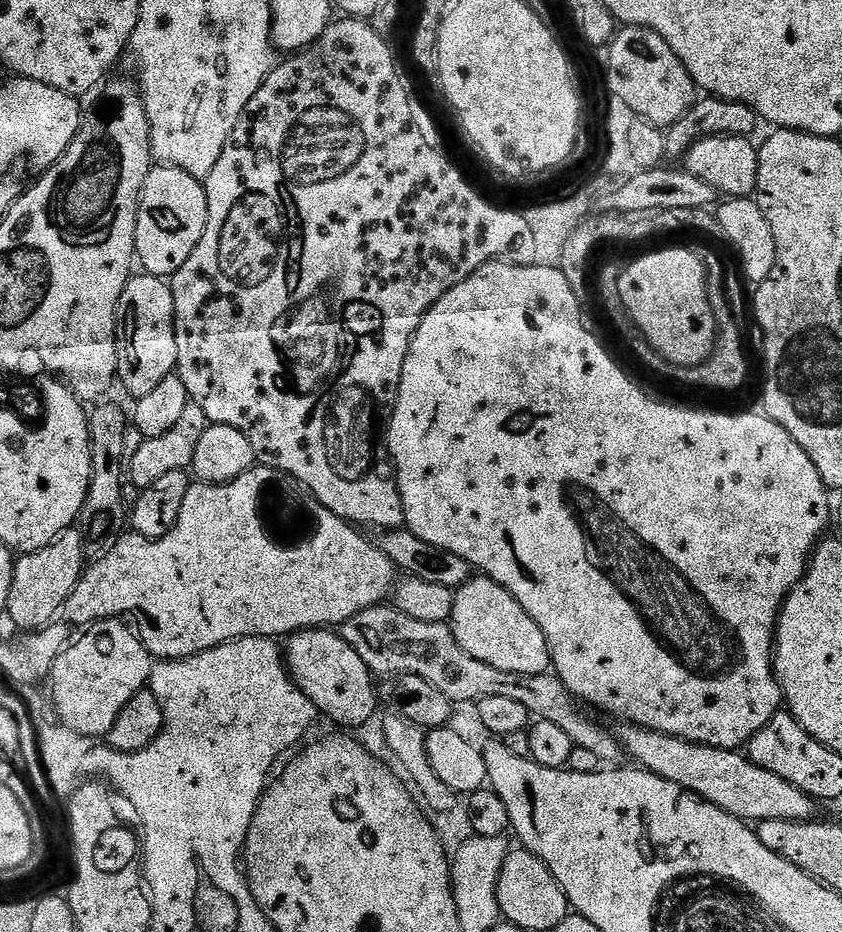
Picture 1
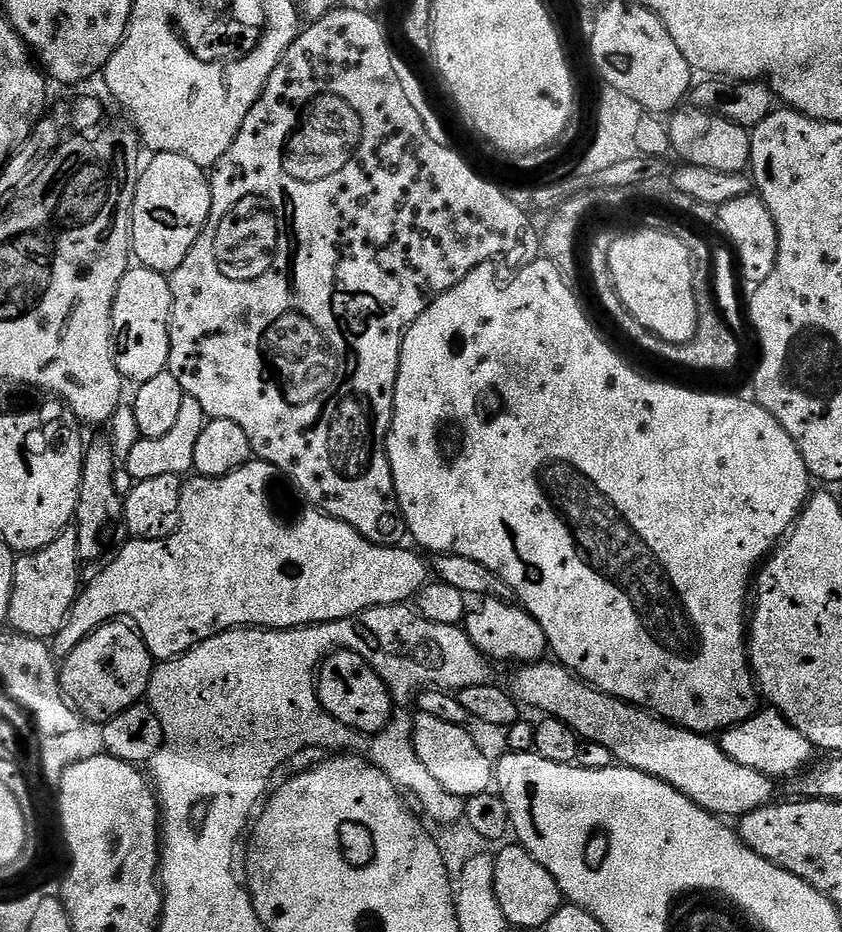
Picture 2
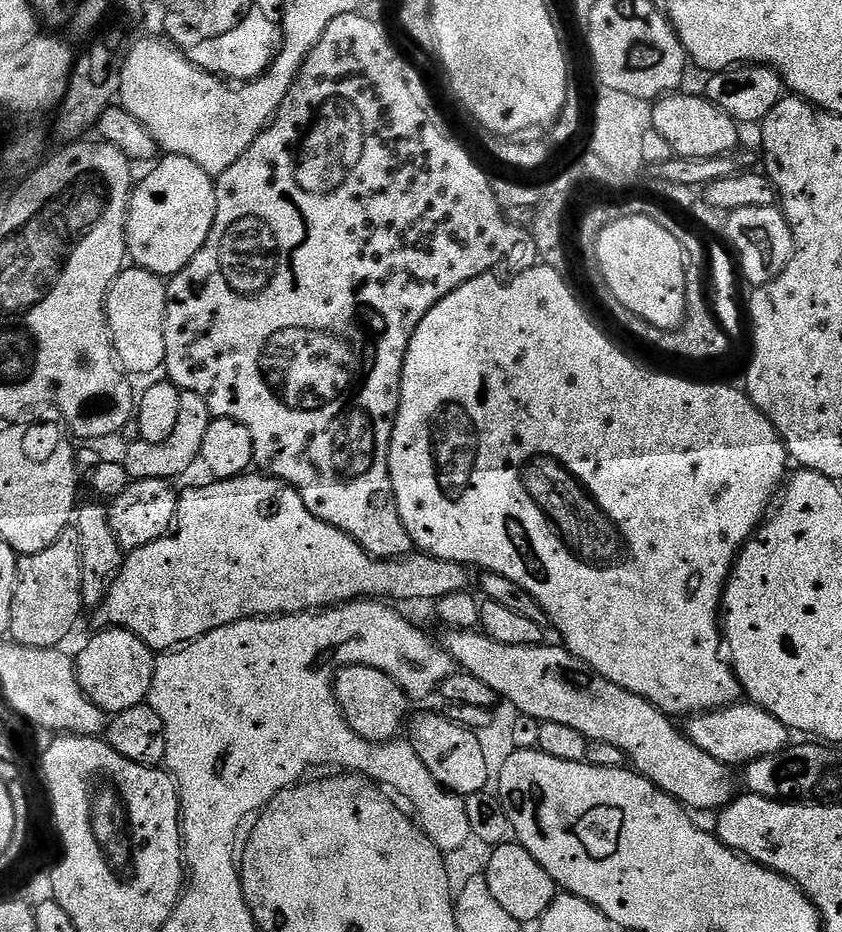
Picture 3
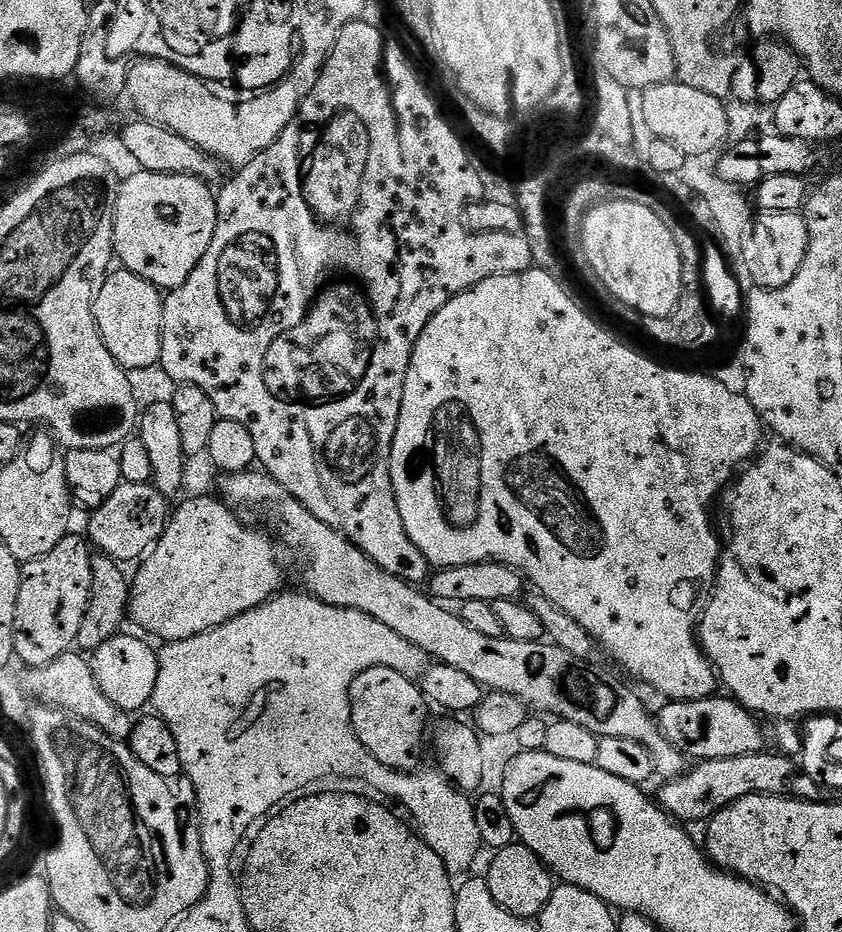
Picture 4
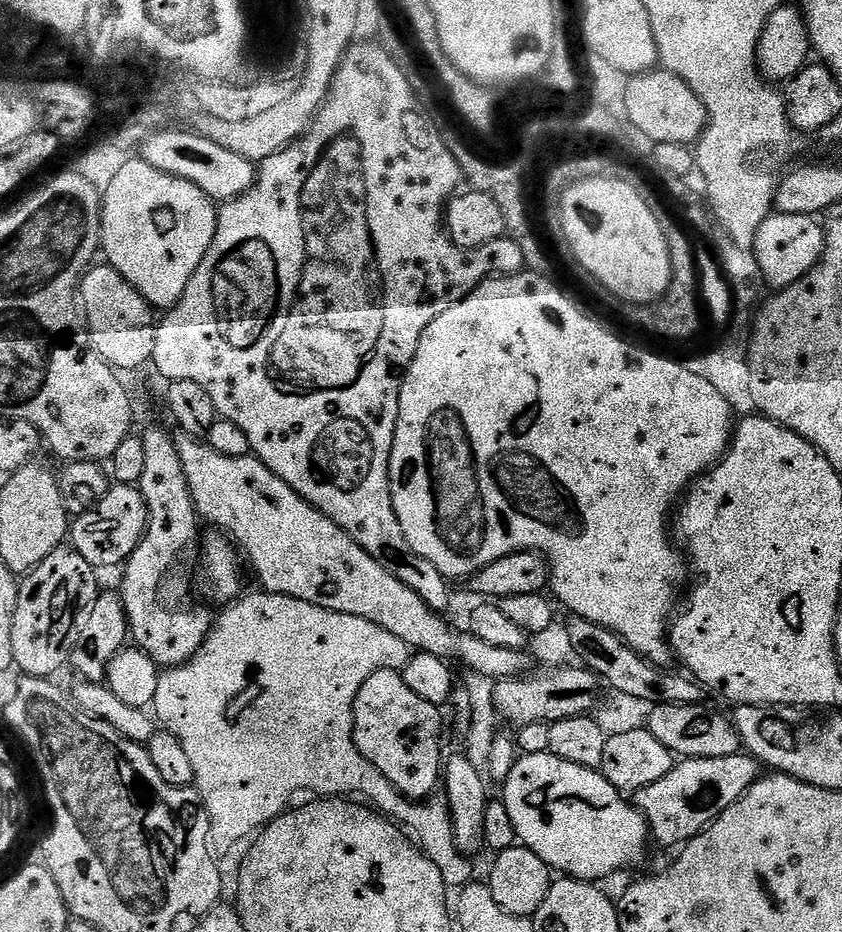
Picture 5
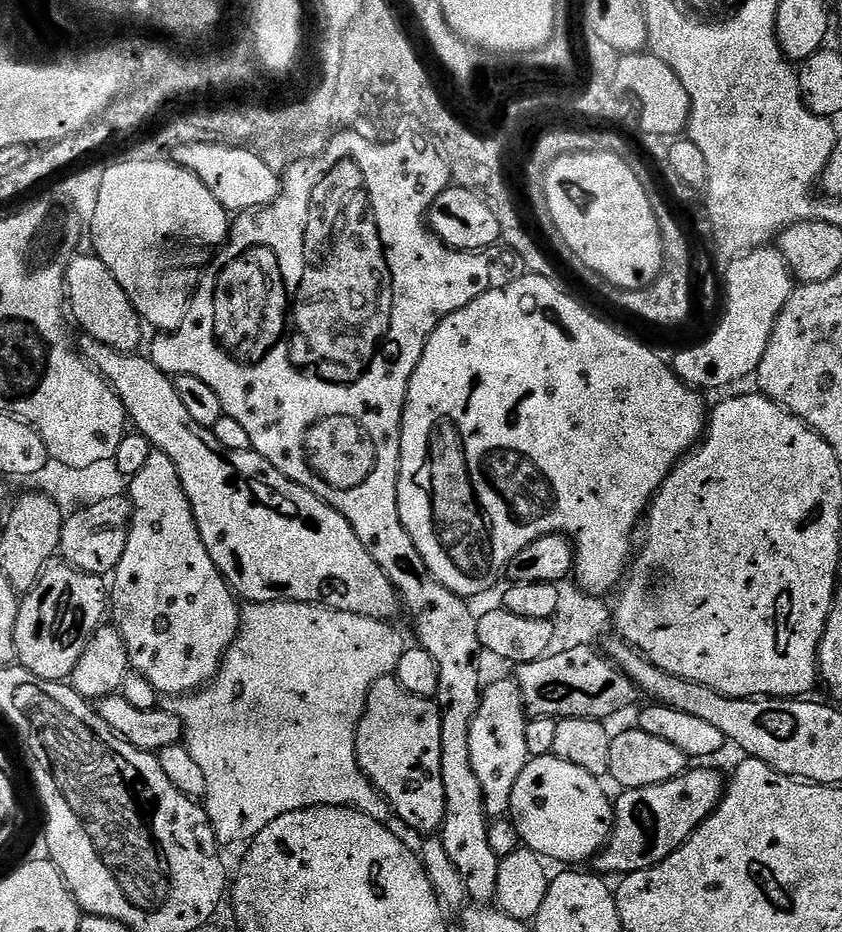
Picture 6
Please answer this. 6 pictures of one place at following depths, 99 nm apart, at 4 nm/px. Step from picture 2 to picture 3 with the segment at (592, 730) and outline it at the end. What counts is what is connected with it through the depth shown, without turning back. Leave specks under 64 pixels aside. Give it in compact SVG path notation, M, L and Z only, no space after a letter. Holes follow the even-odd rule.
M448 630L442 636L442 643L463 671L486 682L486 686L494 689L501 701L509 700L519 715L538 718L542 722L562 722L562 726L571 726L590 742L610 742L610 746L618 746L635 771L647 776L663 792L669 792L689 809L723 810L737 795L738 789L732 781L733 769L729 765L710 758L706 750L698 750L698 746L694 746L694 742L690 742L681 729L679 732L672 725L675 723L665 712L659 712L653 704L638 698L638 694L630 694L630 690L622 690L622 686L614 686L614 682L596 675L589 664L582 662L567 648L551 648L548 642L534 646L510 646L491 640L480 630Z

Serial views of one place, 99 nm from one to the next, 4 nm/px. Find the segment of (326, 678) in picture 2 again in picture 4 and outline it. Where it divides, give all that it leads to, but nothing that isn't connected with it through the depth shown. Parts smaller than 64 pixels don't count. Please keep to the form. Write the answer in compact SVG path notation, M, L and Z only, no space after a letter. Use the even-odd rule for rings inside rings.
M371 668L358 678L350 686L350 710L352 711L352 725L354 734L358 734L358 742L382 762L382 766L390 766L399 772L411 772L417 767L420 760L420 747L425 747L424 727L428 724L428 711L430 705L420 693L419 683L415 679L403 676L394 669Z

